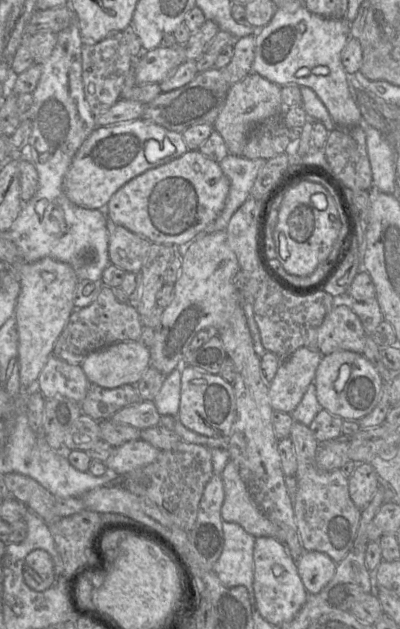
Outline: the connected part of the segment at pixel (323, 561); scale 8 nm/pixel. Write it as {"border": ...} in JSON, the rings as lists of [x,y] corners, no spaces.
{"border":[[[304,551],[295,563],[308,594],[319,593],[333,578],[337,565],[328,555],[318,551]]]}

